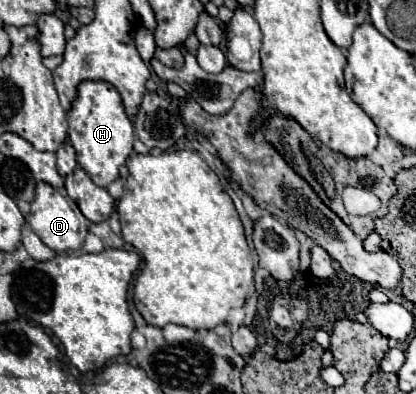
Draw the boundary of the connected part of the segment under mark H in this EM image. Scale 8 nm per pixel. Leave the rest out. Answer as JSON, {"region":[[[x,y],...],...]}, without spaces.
{"region":[[[85,80],[77,86],[77,98],[67,112],[69,138],[77,152],[77,164],[97,182],[97,186],[107,186],[119,178],[119,170],[133,152],[133,124],[123,110],[121,96],[117,88],[109,82]]]}

